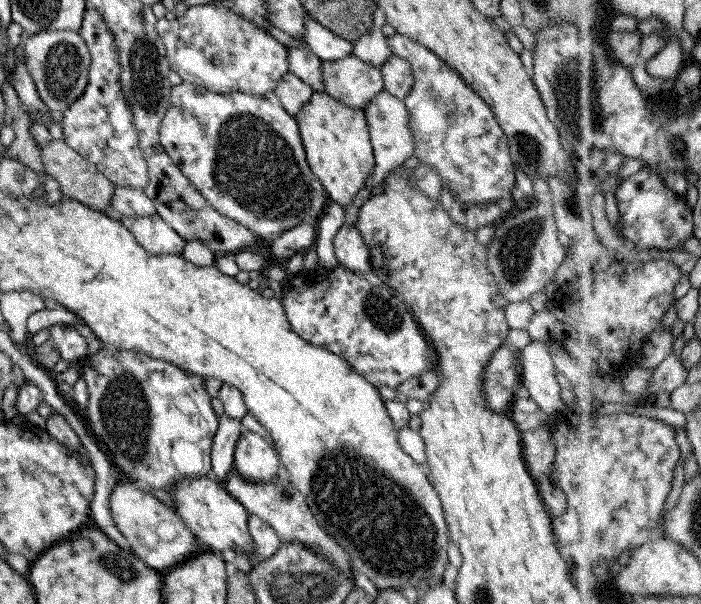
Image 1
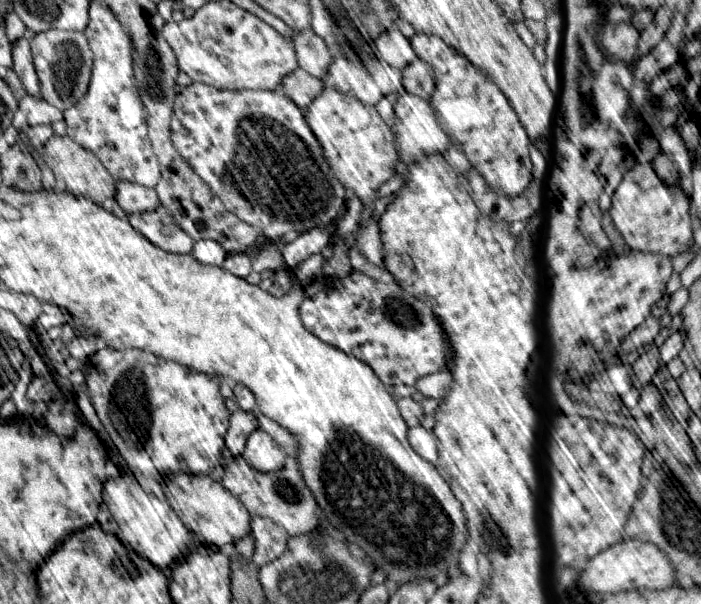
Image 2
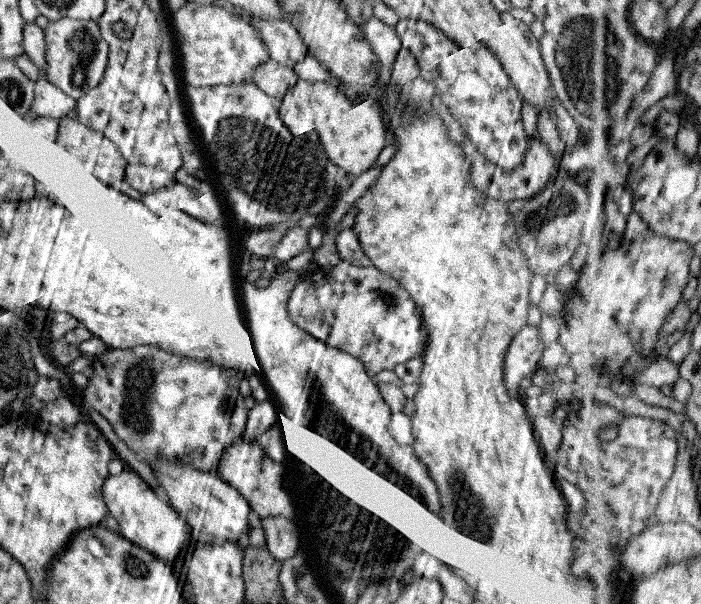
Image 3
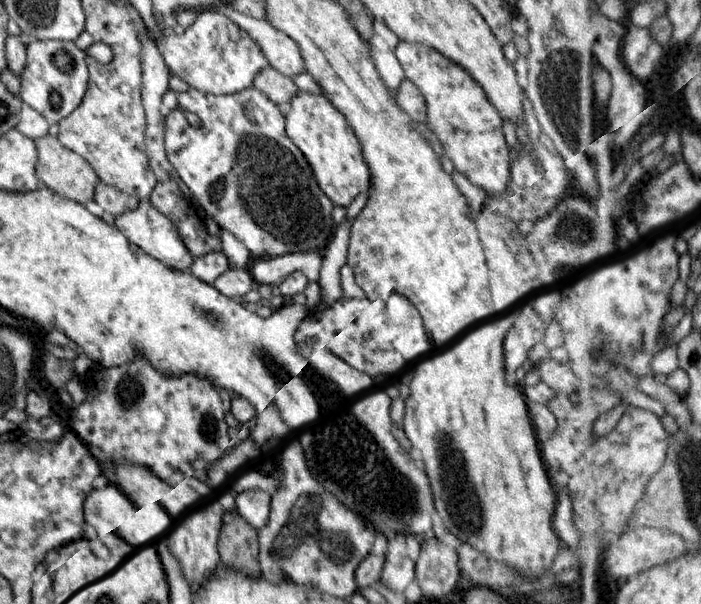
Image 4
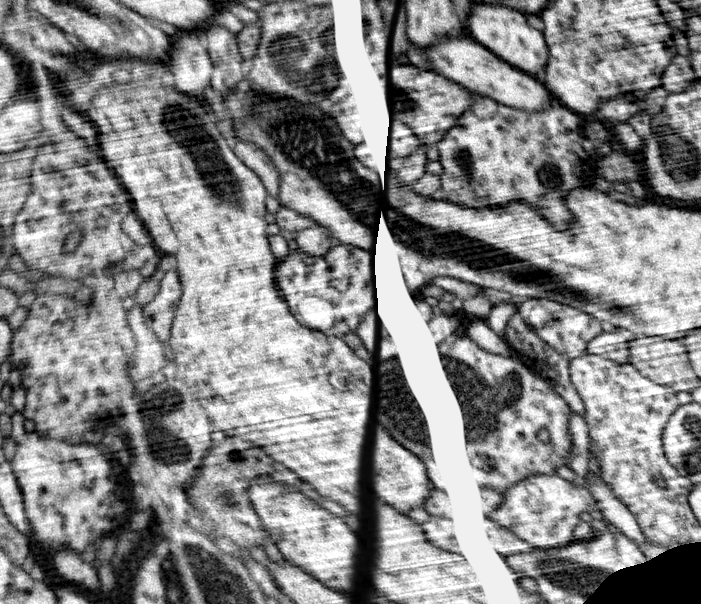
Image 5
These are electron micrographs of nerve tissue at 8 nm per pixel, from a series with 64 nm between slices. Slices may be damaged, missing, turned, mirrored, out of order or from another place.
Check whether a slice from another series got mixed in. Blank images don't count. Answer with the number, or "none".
none

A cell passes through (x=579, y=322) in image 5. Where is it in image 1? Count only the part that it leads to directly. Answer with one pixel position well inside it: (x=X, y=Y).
(x=150, y=232)

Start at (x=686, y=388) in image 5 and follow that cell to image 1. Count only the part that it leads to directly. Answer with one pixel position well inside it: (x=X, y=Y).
(x=77, y=178)

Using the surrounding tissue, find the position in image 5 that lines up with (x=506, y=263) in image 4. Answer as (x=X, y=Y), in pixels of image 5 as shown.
(x=227, y=389)

